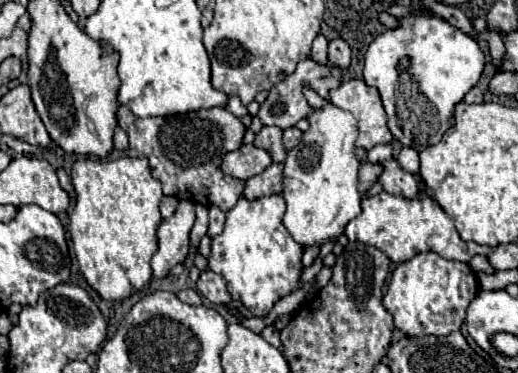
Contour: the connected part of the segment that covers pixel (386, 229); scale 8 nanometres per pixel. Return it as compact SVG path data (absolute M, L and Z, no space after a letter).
M420 181L420 193L412 199L388 195L384 191L370 199L364 199L362 213L348 223L344 234L349 241L378 247L394 263L410 261L410 257L414 257L416 253L424 253L424 251L434 251L440 257L468 263L474 255L488 255L492 251L490 247L482 247L472 241L466 243L460 239L456 227L452 225L452 219L444 213L444 209L438 203L434 203L432 197L426 195L424 181Z

